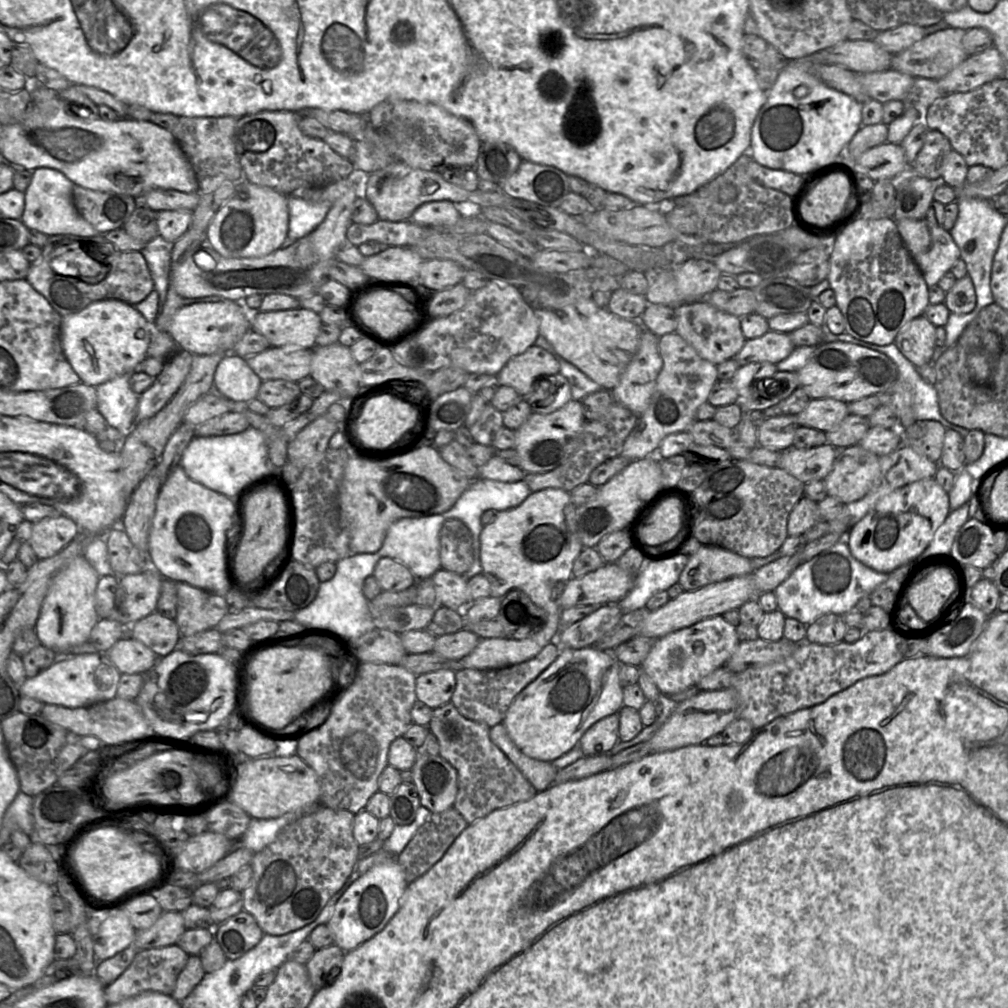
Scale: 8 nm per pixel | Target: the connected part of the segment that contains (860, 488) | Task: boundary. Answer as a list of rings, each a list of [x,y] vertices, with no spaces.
[[[860,445],[839,449],[824,482],[828,496],[849,504],[862,499],[879,476],[879,456]]]

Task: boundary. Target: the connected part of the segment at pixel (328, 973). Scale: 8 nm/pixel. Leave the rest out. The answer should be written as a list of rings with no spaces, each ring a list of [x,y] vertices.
[[[335,944],[315,951],[311,959],[305,964],[315,990],[320,990],[331,982],[341,967],[345,953]]]

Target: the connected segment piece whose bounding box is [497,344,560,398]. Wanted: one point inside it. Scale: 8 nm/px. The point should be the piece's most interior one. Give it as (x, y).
(521, 372)

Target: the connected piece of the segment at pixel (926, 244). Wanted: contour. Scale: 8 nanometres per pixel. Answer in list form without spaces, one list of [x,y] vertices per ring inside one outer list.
[[[927,219],[895,220],[902,241],[928,287],[936,285],[961,258],[949,231]]]

